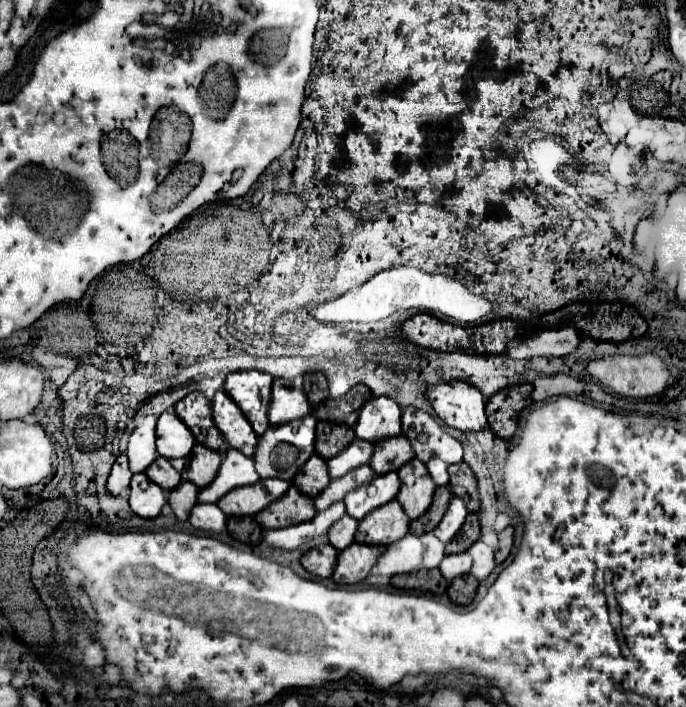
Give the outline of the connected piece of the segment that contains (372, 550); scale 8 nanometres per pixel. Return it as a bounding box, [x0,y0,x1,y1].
[331,543,383,585]

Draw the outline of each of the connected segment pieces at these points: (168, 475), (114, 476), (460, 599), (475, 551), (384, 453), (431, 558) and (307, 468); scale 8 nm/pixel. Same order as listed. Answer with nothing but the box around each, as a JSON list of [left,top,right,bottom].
[[145,457,181,491],[107,455,131,495],[449,575,477,605],[467,541,495,581],[369,435,411,475],[421,533,445,569],[293,455,331,497]]

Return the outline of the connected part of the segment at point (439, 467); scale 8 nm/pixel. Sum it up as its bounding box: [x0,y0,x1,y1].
[426,458,449,485]

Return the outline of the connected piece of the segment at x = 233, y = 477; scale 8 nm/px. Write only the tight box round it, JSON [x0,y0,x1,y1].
[197,449,259,503]

